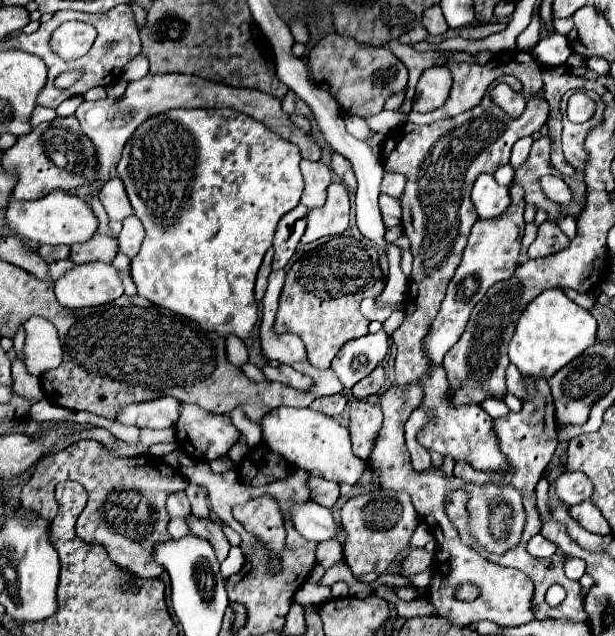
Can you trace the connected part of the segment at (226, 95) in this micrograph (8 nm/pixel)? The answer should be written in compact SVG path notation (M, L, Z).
M147 74L145 78L141 78L137 82L129 82L129 86L125 90L125 100L117 98L117 100L113 100L113 104L109 104L105 99L95 102L85 100L77 108L75 118L79 120L83 134L93 142L93 146L97 150L97 170L99 172L97 172L97 178L93 184L77 188L77 190L73 190L73 194L83 198L87 204L91 204L93 190L97 188L97 184L105 184L109 180L111 168L117 166L117 162L121 158L121 150L123 150L125 142L129 140L129 136L147 118L151 118L153 114L161 114L169 108L233 108L237 112L243 112L243 114L263 122L269 130L273 130L281 138L297 144L301 148L301 156L305 160L321 158L321 148L313 142L313 138L309 138L299 126L295 126L289 120L289 116L281 110L281 102L277 98L273 98L265 92L251 90L251 88L233 88L233 86L225 86L225 84L217 84L211 80L203 80L197 76L185 76L185 74L163 74L163 76Z

